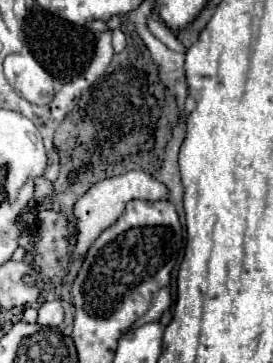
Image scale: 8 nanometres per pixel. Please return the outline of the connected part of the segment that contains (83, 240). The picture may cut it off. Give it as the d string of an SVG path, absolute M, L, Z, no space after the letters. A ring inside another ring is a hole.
M131 170L131 172L125 172L125 174L119 174L119 176L111 176L111 178L105 178L101 182L95 182L73 206L73 216L77 220L75 224L75 236L73 236L73 256L85 256L89 246L97 240L97 236L113 226L119 216L123 214L125 210L125 204L133 198L139 198L139 200L165 200L169 194L167 186L163 182L159 182L157 178L153 178L151 174L147 172L141 172L141 170Z

